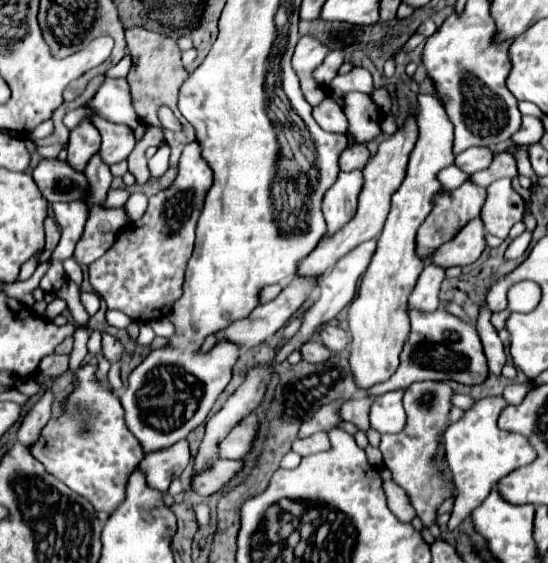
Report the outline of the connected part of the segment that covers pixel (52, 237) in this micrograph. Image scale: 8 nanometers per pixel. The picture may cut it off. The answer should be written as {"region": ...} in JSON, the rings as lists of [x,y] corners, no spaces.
{"region":[[[51,216],[45,218],[45,250],[53,250],[59,242],[59,228]]]}

